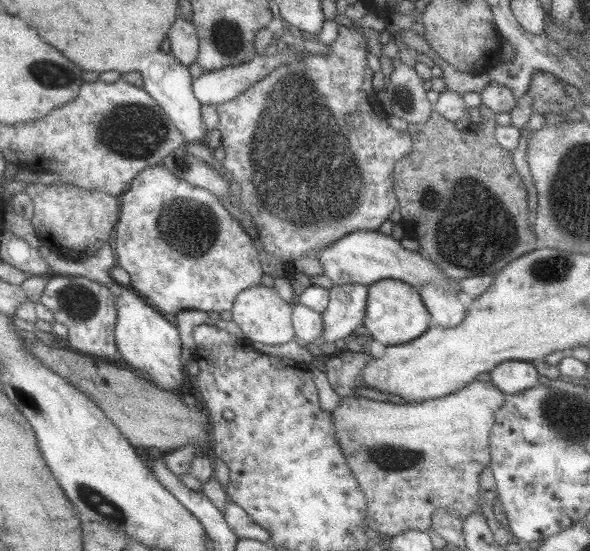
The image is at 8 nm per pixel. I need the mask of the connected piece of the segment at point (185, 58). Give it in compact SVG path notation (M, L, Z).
M177 18L167 33L170 51L182 65L190 65L197 58L198 40L191 22Z

